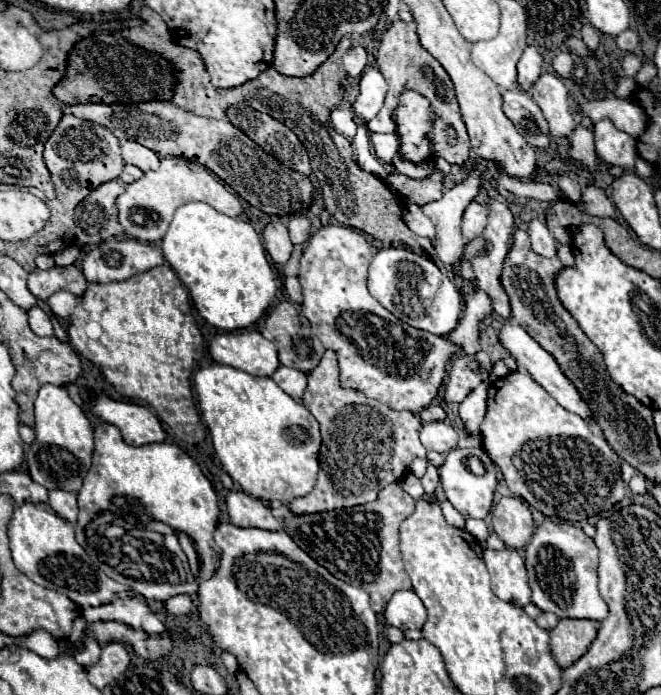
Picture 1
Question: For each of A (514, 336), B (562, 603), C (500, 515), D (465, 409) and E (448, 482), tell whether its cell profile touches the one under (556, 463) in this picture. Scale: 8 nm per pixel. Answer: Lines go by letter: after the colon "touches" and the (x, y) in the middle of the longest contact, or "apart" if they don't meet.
A: touches (554, 398)
B: touches (562, 519)
C: touches (521, 498)
D: touches (486, 408)
E: touches (489, 459)

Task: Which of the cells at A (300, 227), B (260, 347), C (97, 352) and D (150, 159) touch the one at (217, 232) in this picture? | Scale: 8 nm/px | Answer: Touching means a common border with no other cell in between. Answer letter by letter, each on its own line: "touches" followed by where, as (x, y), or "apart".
A: apart
B: touches (237, 329)
C: touches (180, 280)
D: apart

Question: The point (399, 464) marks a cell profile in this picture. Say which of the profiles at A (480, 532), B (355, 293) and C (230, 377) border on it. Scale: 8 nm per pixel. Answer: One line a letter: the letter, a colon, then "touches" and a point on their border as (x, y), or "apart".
A: apart
B: touches (361, 391)
C: touches (318, 454)

